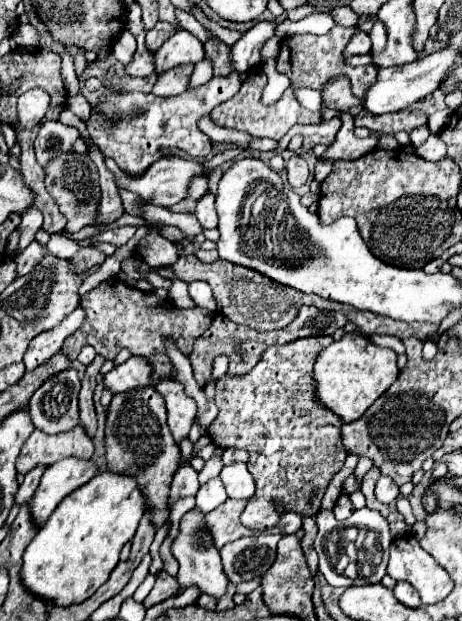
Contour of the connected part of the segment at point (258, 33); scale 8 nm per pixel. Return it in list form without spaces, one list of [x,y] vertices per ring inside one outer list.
[[[260,21],[250,31],[242,35],[242,39],[232,45],[230,59],[232,59],[232,71],[246,73],[254,69],[260,63],[260,49],[274,35],[274,21]]]

